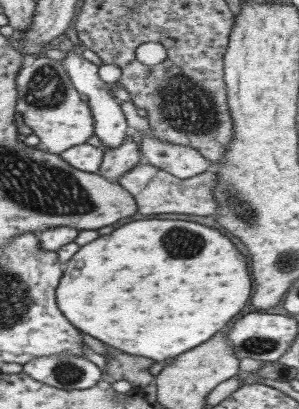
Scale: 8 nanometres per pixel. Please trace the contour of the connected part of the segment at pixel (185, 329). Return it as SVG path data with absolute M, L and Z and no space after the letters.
M148 219L148 221L126 223L126 225L118 227L112 235L98 237L96 241L80 247L80 251L66 262L66 271L64 271L60 278L55 296L59 310L75 328L78 327L78 331L83 331L86 335L91 335L104 344L115 347L125 354L150 358L155 363L182 355L186 351L193 350L195 347L202 345L204 341L207 342L210 337L214 337L218 333L218 329L224 329L228 325L228 321L246 307L250 293L252 293L252 279L250 279L250 273L248 273L246 257L220 231L216 231L212 227L206 227L206 225L197 222L186 220Z

